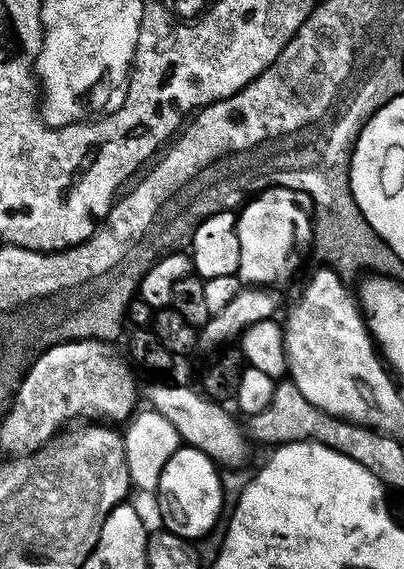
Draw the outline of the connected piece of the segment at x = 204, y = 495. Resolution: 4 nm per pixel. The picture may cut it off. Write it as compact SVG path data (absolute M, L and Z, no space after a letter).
M180 446L160 474L156 499L158 512L162 515L161 527L167 532L176 534L184 541L197 542L222 514L222 495L220 494L219 469L213 460L200 449Z

